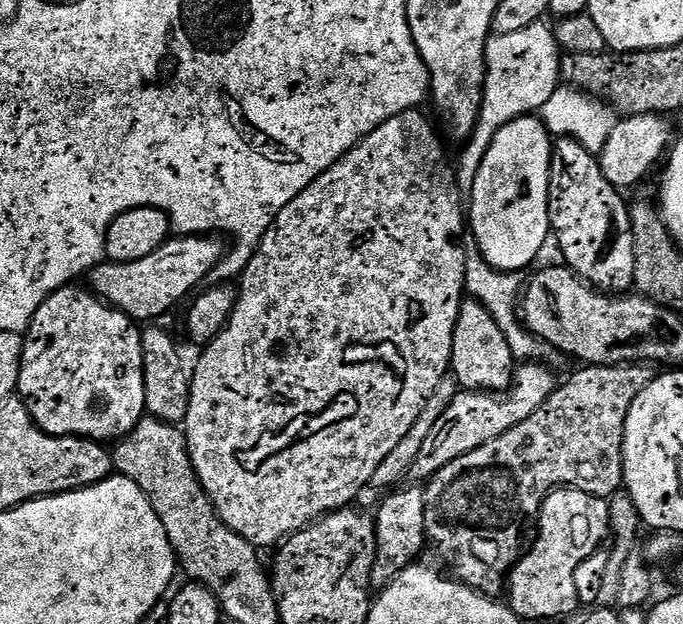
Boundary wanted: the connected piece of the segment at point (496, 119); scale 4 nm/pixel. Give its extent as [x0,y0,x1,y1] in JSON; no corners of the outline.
[456,22,562,186]

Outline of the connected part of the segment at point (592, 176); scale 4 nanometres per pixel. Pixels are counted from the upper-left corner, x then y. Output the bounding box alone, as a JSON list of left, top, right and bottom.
[548,138,634,294]

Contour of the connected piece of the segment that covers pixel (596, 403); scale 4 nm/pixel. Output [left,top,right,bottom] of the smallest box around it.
[424,364,654,586]

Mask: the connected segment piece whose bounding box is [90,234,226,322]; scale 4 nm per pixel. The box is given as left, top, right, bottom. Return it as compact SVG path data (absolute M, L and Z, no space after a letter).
M212 234L180 236L169 239L167 244L154 250L154 254L146 254L146 258L138 262L101 262L90 273L91 291L108 307L125 312L133 322L159 321L156 320L159 316L166 315L179 300L187 301L201 287L199 284L215 273L216 264L226 251L225 245L220 245L216 240L219 239Z

